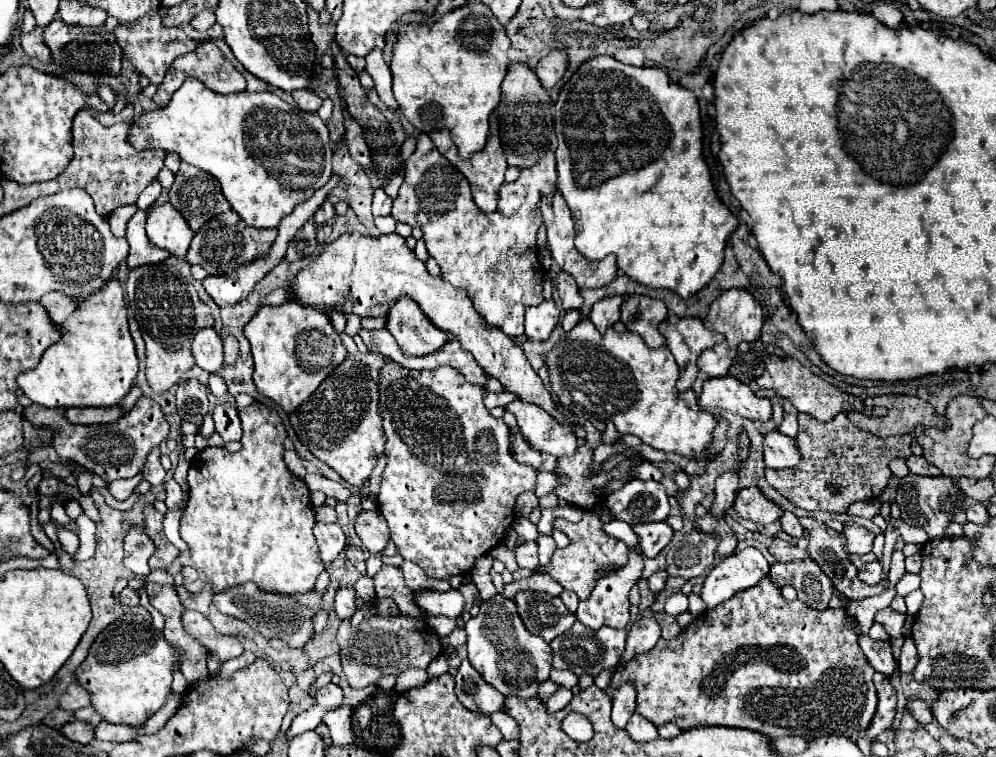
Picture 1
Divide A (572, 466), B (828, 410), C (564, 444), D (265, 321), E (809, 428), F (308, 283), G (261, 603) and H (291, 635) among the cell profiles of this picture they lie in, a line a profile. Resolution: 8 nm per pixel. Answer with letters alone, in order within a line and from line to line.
A
B
C
D
E
F
G H

